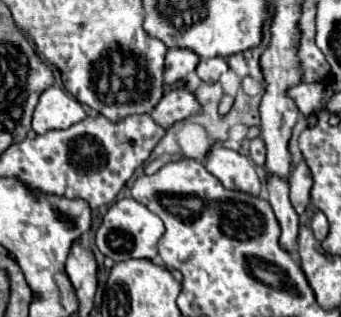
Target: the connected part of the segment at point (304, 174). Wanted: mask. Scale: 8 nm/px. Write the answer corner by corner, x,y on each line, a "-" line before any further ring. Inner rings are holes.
299,162
293,168
289,182
291,182
291,204
297,210
297,214
303,214
309,204
309,190
313,186
313,178
305,162

